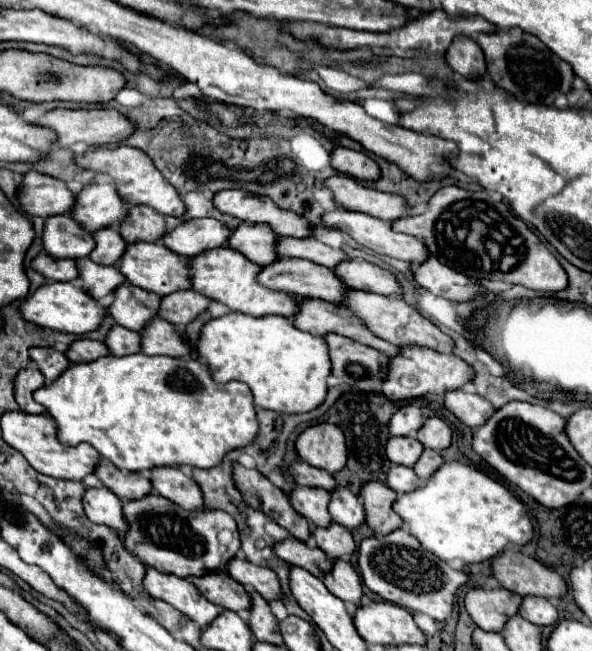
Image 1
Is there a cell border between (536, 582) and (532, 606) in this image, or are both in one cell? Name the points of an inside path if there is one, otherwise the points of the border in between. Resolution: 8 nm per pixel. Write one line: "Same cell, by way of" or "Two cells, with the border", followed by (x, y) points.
Two cells, with the border (523, 597), (539, 596), (546, 597), (547, 599), (555, 601)

